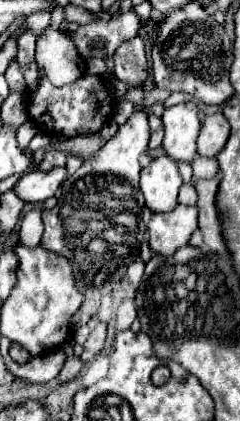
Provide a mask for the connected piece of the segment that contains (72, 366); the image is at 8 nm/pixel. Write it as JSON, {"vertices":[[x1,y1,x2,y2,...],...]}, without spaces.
{"vertices":[[66,342,62,346,62,350,66,352,66,364,64,364,64,368,62,368,60,376,58,376,58,382,70,382,70,380,74,380,80,374,82,362,80,362,80,358,76,358,72,354,72,342]]}

